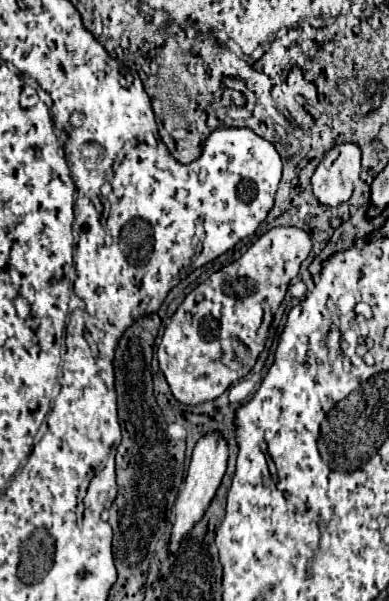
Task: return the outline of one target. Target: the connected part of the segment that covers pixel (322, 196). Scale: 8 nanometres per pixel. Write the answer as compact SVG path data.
M346 142L326 152L312 176L314 196L326 206L338 206L350 200L354 182L360 178L362 152L358 144Z

